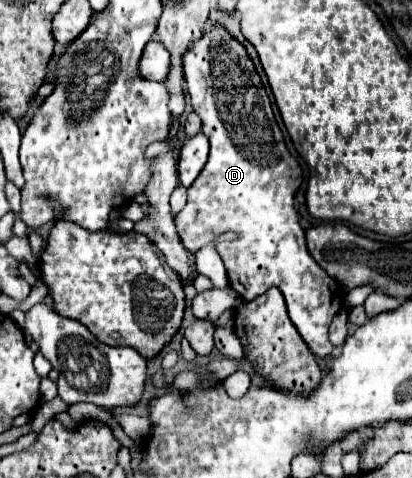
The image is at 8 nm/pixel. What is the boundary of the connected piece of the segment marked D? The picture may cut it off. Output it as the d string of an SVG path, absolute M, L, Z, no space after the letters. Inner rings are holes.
M220 30L220 34L204 34L200 40L192 42L182 60L192 108L200 116L202 132L210 140L210 158L198 180L188 188L188 202L176 216L176 230L182 244L192 254L196 254L202 246L214 244L228 270L230 286L246 302L276 286L284 294L290 320L298 328L300 336L308 342L310 350L318 356L330 356L332 344L328 340L328 326L332 316L344 306L342 290L336 280L332 280L316 264L316 260L312 260L306 248L304 230L294 210L294 192L302 182L302 170L286 150L284 136L274 120L270 98L262 86L254 62L246 48L226 30ZM224 232L236 232L238 238L222 242Z

